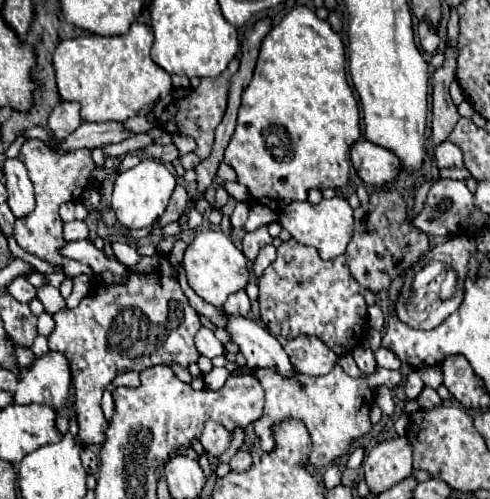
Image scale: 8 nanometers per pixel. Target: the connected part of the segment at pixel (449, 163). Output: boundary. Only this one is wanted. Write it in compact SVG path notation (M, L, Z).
M450 140L442 142L440 146L436 146L434 156L436 156L438 168L462 168L464 166L460 148L456 144L452 144Z

